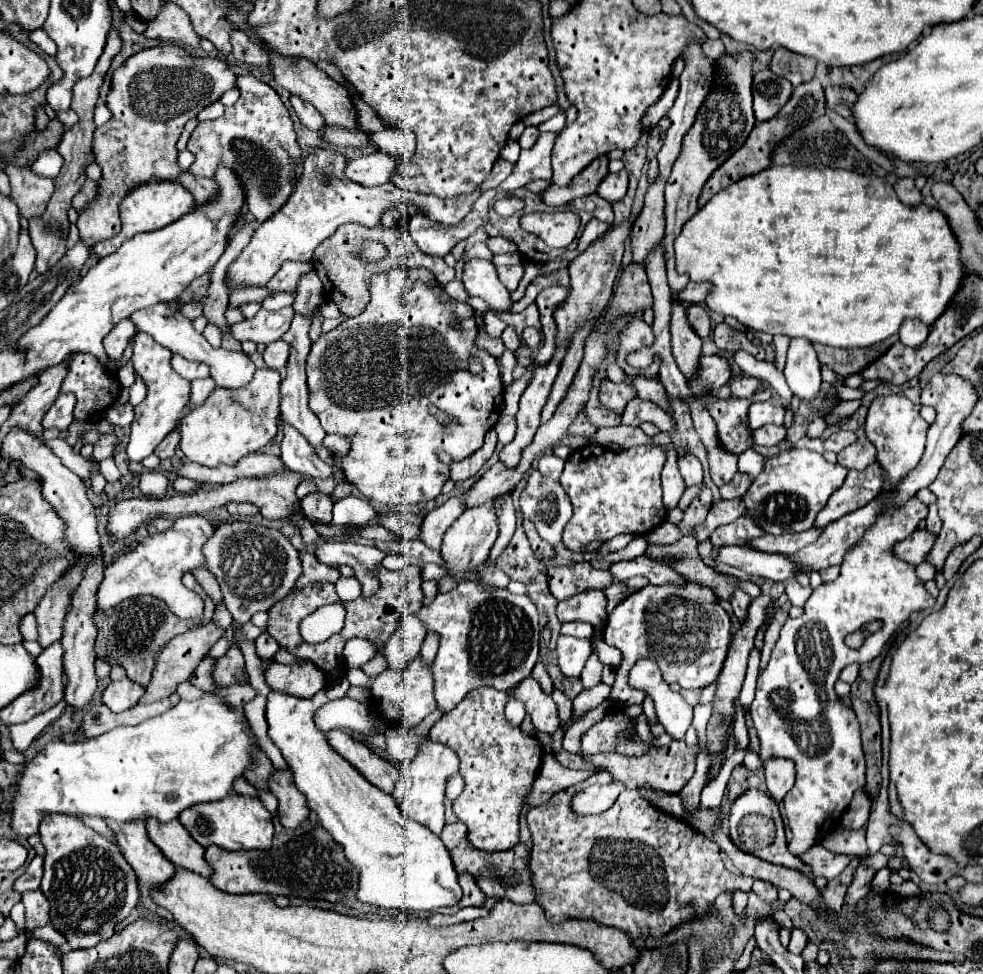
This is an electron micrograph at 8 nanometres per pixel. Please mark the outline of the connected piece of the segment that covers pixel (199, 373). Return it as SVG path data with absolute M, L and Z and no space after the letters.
M174 355L172 359L172 367L176 369L176 373L180 373L186 379L198 379L198 377L210 377L210 367L206 367L206 363L194 363L188 359L182 359L180 355Z

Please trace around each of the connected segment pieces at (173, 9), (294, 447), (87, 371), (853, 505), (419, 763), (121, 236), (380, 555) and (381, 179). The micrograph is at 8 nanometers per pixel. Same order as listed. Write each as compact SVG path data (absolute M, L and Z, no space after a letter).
M170 1L162 5L162 11L156 15L156 19L148 21L148 29L144 31L144 35L148 39L174 41L190 47L200 45L200 37L194 33L190 17L176 3Z
M280 417L280 425L284 427L280 459L286 463L286 467L292 471L310 475L314 479L330 479L334 475L334 467L322 463L314 455L314 449L310 447L310 443L306 443L306 439L302 439L302 435L298 431L294 431L294 427L286 425L282 421L282 417Z
M74 353L68 361L68 375L60 391L76 395L74 419L86 421L116 403L120 383L114 373L106 371L106 367L98 363L94 355Z
M872 463L864 471L848 471L842 489L834 491L826 507L816 515L814 527L826 527L828 523L844 517L846 513L852 513L868 505L872 499L880 495L882 481L884 481L884 471L878 463Z
M420 737L420 751L410 765L412 789L406 793L401 802L398 801L402 815L430 827L430 831L436 831L436 835L440 835L444 827L444 787L446 777L452 773L458 773L458 757L454 755L454 751L450 747L430 741L428 737Z
M152 181L146 185L140 185L136 189L132 189L126 199L122 199L120 203L120 219L122 219L122 229L118 235L96 243L92 249L96 251L98 257L106 257L110 253L114 253L124 241L128 241L130 237L134 237L140 231L156 231L160 227L166 227L170 221L180 219L182 215L186 215L188 211L192 211L196 205L194 197L180 185L174 181Z
M326 541L324 545L316 547L316 557L320 563L336 563L336 565L350 565L356 569L356 577L362 583L362 593L372 595L378 591L378 581L374 579L374 567L384 559L384 551L376 547L366 547L354 541Z
M376 151L376 153L364 155L360 159L348 161L346 163L346 177L350 177L350 181L354 181L354 183L362 183L364 187L384 185L390 181L398 163L400 163L398 159Z

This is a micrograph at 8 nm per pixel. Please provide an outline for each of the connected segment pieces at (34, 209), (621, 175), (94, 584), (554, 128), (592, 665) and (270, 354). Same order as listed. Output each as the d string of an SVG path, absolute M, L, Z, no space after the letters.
M6 167L6 175L10 177L10 199L18 205L20 213L30 221L38 219L44 209L48 199L54 193L54 181L52 179L42 179L36 177L30 167Z
M622 169L618 173L608 173L600 187L598 187L598 195L610 203L614 201L620 201L624 195L626 195L626 189L628 189L628 173Z
M98 553L92 563L86 567L82 583L74 589L74 599L70 601L70 611L66 613L64 627L62 627L62 649L64 649L64 673L68 677L68 685L64 689L64 701L78 709L84 709L96 691L96 675L94 675L94 641L96 641L96 627L94 627L94 595L104 577L104 559Z
M558 113L558 115L554 115L552 119L548 119L546 123L538 125L538 131L540 131L540 133L544 133L544 131L558 133L558 131L562 131L562 129L564 129L564 113Z
M590 655L590 659L586 661L586 667L582 669L580 681L584 687L594 687L600 683L600 677L602 677L602 665L596 655Z
M278 339L266 347L264 361L270 369L282 369L288 363L288 355L290 355L290 343Z

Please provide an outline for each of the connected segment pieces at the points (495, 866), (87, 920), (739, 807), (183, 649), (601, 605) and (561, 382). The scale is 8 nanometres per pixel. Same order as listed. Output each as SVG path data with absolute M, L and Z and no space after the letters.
M456 821L452 825L446 825L440 835L446 849L452 855L456 873L472 875L486 897L506 897L514 903L532 903L534 891L530 889L532 885L530 885L530 869L528 869L528 855L530 855L528 849L524 845L516 845L508 851L498 851L498 853L480 851L480 849L470 847L470 843L466 839L462 839L462 829L464 829L464 825L460 821Z
M48 815L40 825L40 839L46 847L44 877L40 889L50 901L50 921L54 929L66 937L70 949L96 947L100 941L114 935L116 925L124 921L138 903L138 883L134 869L126 863L118 845L110 843L100 833L86 827L78 817Z
M750 787L740 797L736 797L732 801L732 805L730 805L730 839L740 851L752 853L760 859L766 859L766 861L774 863L774 865L784 865L784 867L794 867L794 869L808 869L798 857L788 853L778 803L768 793L764 793L760 789Z
M212 621L202 625L202 627L196 627L184 635L178 635L174 639L170 639L170 643L166 645L166 649L162 649L162 655L158 655L158 663L154 665L154 671L152 671L152 679L146 687L146 693L142 695L142 703L154 703L158 699L164 699L164 697L170 697L176 687L184 681L190 679L190 675L194 673L194 669L198 667L198 663L208 655L208 651L212 649L212 645L224 635L224 631L220 627L216 627Z
M584 591L566 601L560 601L556 607L560 623L584 621L594 629L606 625L606 595L604 591Z
M586 323L586 327L582 327L582 331L578 331L578 335L574 335L574 343L570 343L570 351L566 351L566 359L562 361L562 367L560 367L560 373L554 381L548 403L542 409L542 423L546 423L552 417L558 403L564 399L564 395L566 395L566 391L568 391L568 387L570 387L578 367L580 367L580 361L582 361L582 355L584 355L586 335L590 335L592 327L594 327L594 323Z

